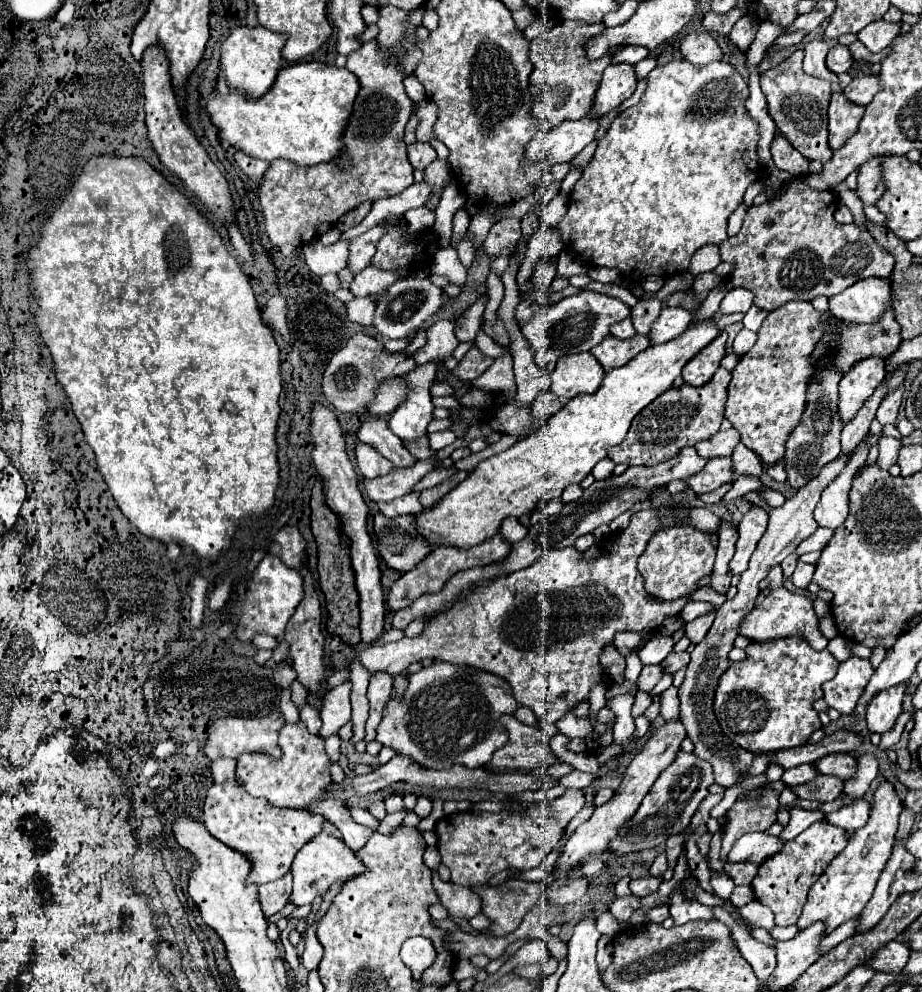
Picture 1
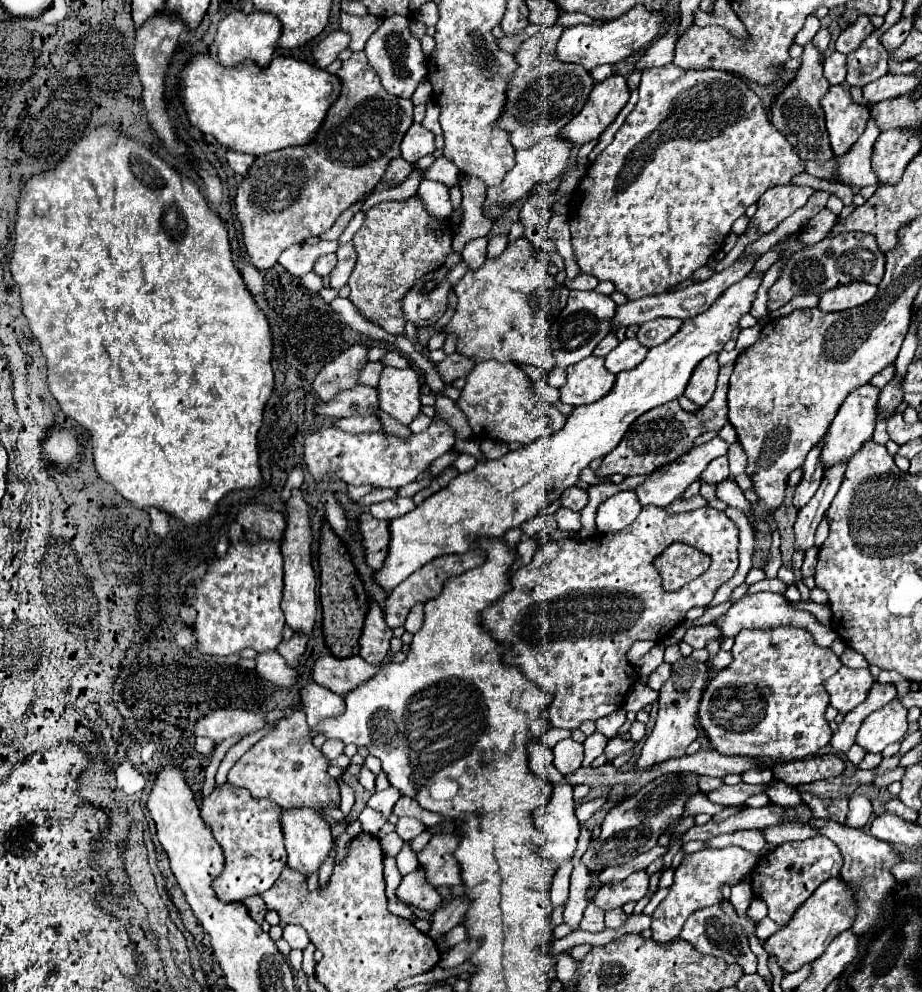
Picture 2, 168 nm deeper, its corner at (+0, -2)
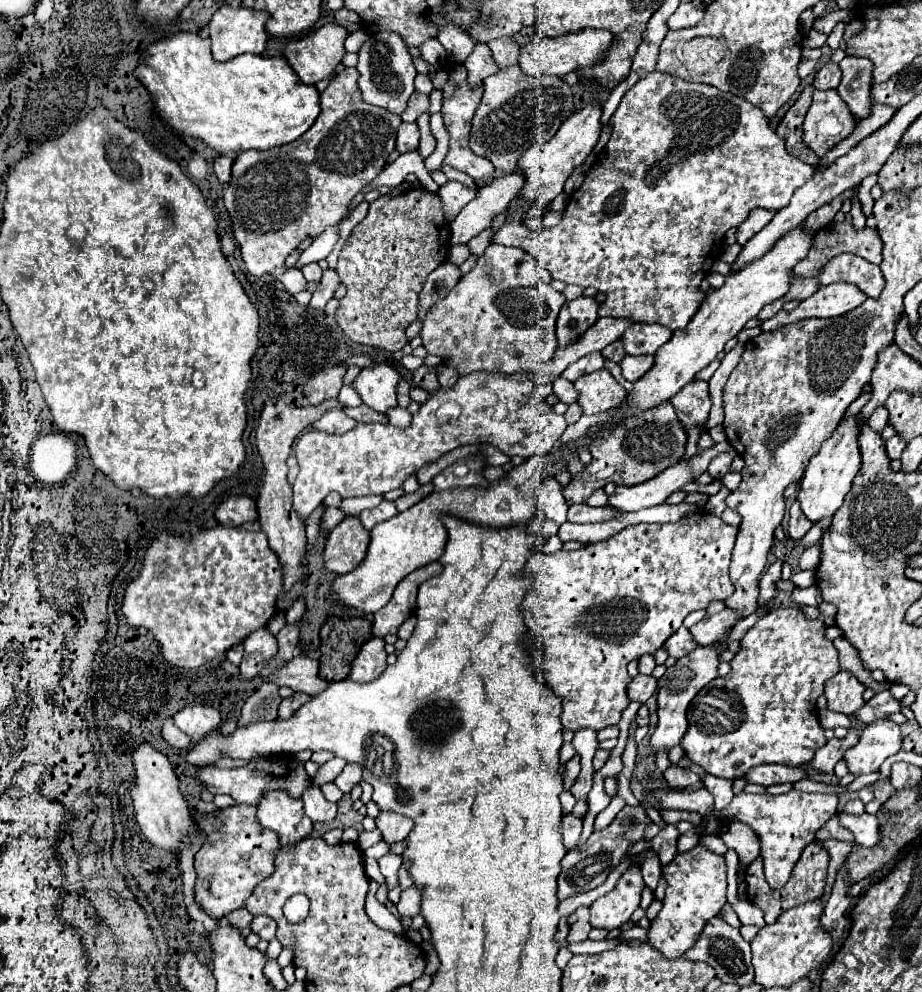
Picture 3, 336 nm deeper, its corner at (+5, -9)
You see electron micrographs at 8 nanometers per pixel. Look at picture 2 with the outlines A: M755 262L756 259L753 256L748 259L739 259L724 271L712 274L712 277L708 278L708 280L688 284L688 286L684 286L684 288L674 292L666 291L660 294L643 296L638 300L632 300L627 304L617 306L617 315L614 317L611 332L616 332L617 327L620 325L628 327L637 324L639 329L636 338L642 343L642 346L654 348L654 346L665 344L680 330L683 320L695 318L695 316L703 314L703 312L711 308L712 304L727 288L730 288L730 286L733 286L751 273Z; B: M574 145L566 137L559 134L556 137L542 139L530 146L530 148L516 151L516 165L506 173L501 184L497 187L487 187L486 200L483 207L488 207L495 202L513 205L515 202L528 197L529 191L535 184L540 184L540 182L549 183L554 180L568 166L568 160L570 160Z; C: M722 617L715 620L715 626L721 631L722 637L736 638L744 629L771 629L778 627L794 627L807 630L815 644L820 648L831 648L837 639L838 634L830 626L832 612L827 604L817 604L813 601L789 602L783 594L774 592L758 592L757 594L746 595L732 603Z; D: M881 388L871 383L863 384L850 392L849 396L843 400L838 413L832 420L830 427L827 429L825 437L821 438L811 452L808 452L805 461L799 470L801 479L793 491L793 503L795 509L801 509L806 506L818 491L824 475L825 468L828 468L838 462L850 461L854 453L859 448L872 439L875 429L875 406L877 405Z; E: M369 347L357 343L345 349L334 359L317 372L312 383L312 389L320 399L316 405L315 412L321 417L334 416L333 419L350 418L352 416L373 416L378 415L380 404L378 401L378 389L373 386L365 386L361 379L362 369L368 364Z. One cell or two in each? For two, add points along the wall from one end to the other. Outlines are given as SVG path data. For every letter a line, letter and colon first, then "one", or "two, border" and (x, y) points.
A: two, border (682, 320), (670, 316), (661, 316), (639, 325)
B: one
C: two, border (797, 603), (798, 607), (806, 609), (821, 623), (828, 625)
D: two, border (825, 437), (822, 443), (823, 448), (819, 455), (819, 459), (825, 467)
E: two, border (362, 382), (348, 390), (340, 391), (332, 399), (320, 401)

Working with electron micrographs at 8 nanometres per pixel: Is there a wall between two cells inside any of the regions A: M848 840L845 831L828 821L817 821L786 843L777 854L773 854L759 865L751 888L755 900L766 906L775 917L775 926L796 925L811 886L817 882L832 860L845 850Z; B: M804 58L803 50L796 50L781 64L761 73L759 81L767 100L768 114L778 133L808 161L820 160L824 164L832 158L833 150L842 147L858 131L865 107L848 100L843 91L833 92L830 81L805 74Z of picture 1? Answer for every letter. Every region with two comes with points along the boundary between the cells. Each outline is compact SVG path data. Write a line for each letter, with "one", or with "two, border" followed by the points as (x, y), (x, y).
A: one
B: two, border (833, 92), (830, 95), (827, 108), (828, 145), (832, 150)

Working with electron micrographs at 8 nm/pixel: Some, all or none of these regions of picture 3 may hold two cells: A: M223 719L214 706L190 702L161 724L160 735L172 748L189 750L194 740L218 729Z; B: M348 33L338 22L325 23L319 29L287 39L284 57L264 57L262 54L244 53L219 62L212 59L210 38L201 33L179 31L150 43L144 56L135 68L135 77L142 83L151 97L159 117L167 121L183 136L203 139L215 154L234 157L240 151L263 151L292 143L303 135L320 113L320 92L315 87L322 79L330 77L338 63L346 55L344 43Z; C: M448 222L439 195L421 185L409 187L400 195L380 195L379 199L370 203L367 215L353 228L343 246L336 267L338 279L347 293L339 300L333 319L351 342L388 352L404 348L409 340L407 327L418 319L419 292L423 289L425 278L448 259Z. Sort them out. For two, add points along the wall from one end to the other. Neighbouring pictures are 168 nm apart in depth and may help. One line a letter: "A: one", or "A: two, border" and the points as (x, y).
A: two, border (172, 718), (173, 723), (193, 740)
B: two, border (284, 57), (302, 82), (314, 86)
C: one

